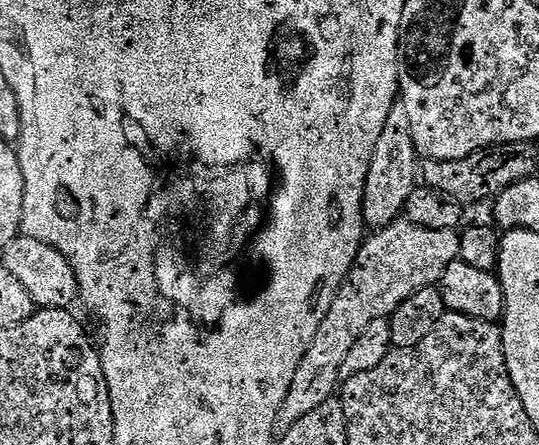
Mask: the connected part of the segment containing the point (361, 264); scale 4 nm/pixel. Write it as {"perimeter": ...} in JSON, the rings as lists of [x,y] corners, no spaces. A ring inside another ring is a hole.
{"perimeter":[[[401,217],[388,227],[373,230],[365,238],[350,273],[338,289],[330,313],[326,313],[326,321],[318,325],[318,333],[314,333],[314,341],[310,341],[310,349],[306,357],[302,357],[302,365],[298,365],[298,373],[294,373],[290,393],[286,393],[286,401],[282,401],[279,426],[291,427],[297,419],[333,398],[342,383],[342,361],[346,361],[346,353],[350,353],[362,332],[374,321],[387,320],[398,305],[418,293],[418,289],[439,284],[448,266],[458,258],[460,236],[452,229],[439,231],[420,227],[407,217]]]}

